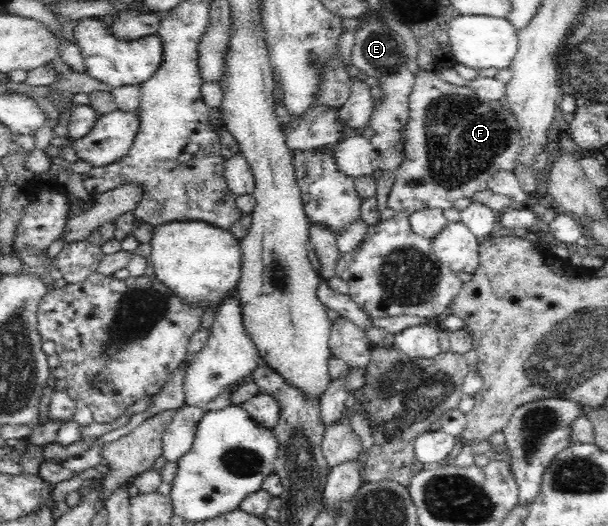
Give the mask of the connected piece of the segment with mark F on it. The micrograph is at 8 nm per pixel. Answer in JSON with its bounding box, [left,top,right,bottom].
[387,70,521,215]

